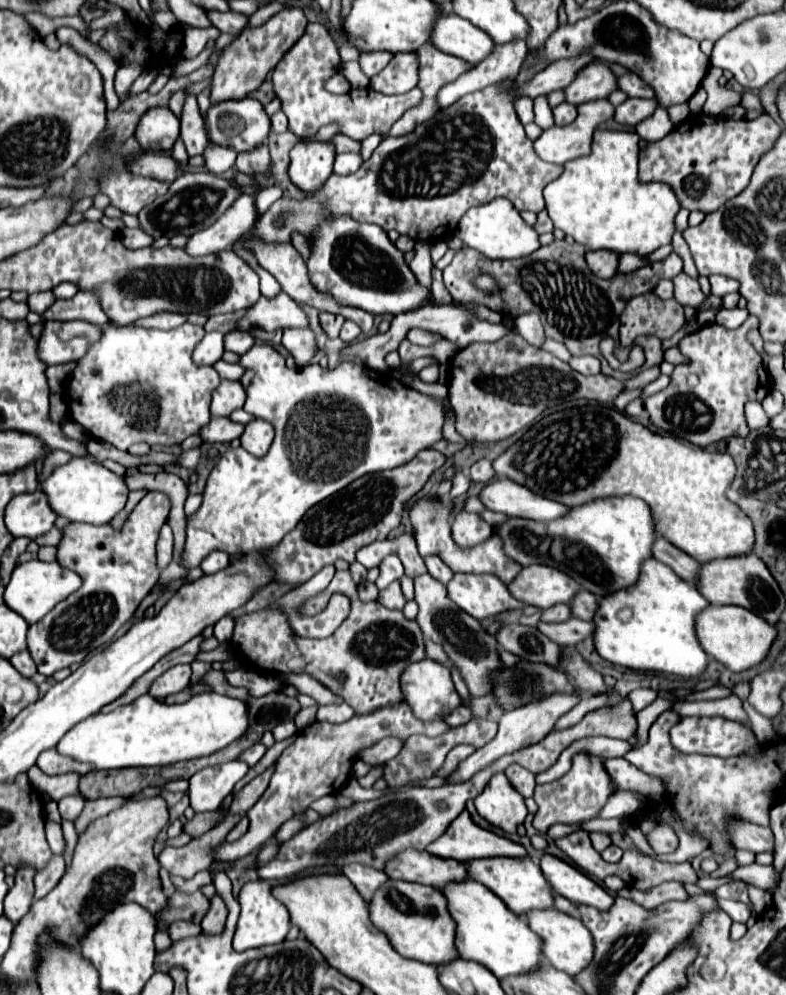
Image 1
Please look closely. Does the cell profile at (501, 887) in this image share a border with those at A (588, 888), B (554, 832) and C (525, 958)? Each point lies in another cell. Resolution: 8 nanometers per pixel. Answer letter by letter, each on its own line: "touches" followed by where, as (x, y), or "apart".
A: touches (545, 877)
B: apart
C: touches (497, 896)

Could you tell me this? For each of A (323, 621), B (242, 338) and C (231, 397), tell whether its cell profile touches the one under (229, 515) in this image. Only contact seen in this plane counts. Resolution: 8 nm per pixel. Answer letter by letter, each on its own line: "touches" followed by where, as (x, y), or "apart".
A: apart
B: touches (248, 350)
C: touches (245, 399)

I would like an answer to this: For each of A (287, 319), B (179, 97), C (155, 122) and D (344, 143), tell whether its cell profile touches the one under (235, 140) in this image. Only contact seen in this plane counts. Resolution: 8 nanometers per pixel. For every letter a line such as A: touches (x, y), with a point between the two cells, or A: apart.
A: apart
B: apart
C: apart
D: apart

